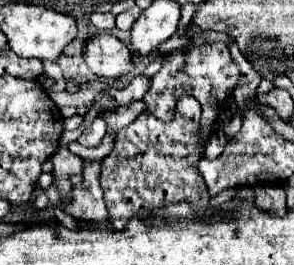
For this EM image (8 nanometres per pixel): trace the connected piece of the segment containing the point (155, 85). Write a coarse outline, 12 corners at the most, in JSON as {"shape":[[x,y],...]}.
{"shape":[[225,43],[175,49],[143,101],[171,121],[181,95],[203,107],[201,137],[241,79]]}

